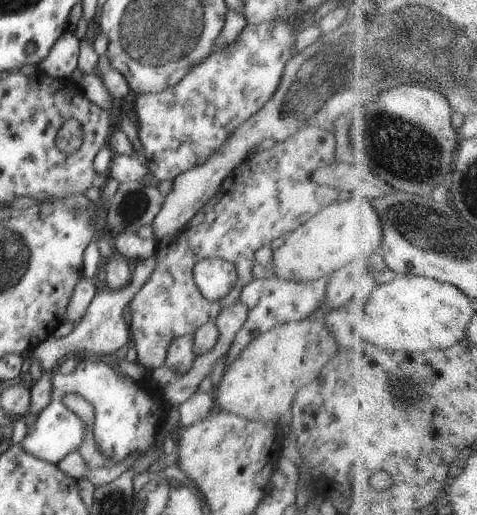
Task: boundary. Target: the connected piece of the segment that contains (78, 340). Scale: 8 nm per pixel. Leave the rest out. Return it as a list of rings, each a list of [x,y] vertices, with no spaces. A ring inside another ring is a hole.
[[[154,254],[153,256],[151,256],[151,258],[147,258],[143,261],[139,260],[137,263],[134,264],[134,269],[135,271],[133,272],[132,276],[133,278],[130,280],[130,282],[125,286],[125,287],[122,287],[121,289],[118,289],[117,291],[113,291],[111,290],[111,292],[109,292],[109,290],[99,290],[99,292],[97,292],[95,295],[94,295],[94,298],[91,300],[91,303],[89,304],[89,307],[86,309],[86,312],[85,312],[85,315],[84,315],[84,318],[80,321],[80,323],[76,326],[76,328],[73,330],[73,332],[71,332],[71,334],[69,334],[68,336],[65,336],[65,338],[61,338],[61,339],[55,339],[54,337],[50,337],[50,338],[47,338],[47,340],[45,340],[44,342],[41,342],[34,351],[34,355],[35,355],[35,358],[39,359],[39,361],[41,361],[41,367],[43,368],[42,372],[43,372],[43,375],[42,375],[42,378],[39,379],[39,380],[35,380],[31,385],[31,390],[30,390],[30,400],[31,400],[31,403],[32,403],[32,408],[31,410],[29,410],[29,412],[27,412],[27,414],[23,414],[24,415],[29,415],[29,413],[34,413],[34,414],[38,414],[38,413],[41,413],[48,405],[49,405],[49,402],[51,401],[51,392],[52,392],[52,381],[51,381],[51,378],[53,376],[53,372],[55,370],[57,370],[57,366],[61,363],[62,359],[64,356],[66,355],[73,355],[73,356],[76,356],[76,355],[81,355],[83,353],[83,350],[86,349],[86,354],[87,355],[94,355],[98,352],[101,352],[101,353],[105,353],[105,354],[109,354],[109,355],[112,355],[113,353],[115,353],[116,350],[119,350],[119,348],[121,348],[122,346],[125,346],[127,345],[128,346],[128,343],[130,342],[129,341],[129,321],[128,321],[128,305],[131,303],[131,300],[135,297],[135,294],[137,294],[137,292],[139,292],[139,290],[141,290],[141,288],[147,283],[147,280],[149,280],[149,278],[151,277],[151,274],[153,274],[153,270],[154,270],[154,266],[156,264],[156,260],[157,260],[157,257],[156,257],[156,254]]]

